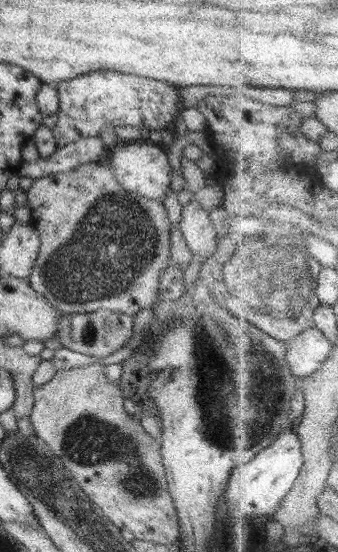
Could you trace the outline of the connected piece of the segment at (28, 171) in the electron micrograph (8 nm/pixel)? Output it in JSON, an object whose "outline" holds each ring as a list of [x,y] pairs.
{"outline":[[[100,136],[81,138],[57,147],[53,154],[47,157],[38,157],[36,161],[23,160],[19,173],[20,176],[36,180],[52,173],[68,172],[78,165],[97,162],[101,155],[105,155],[105,147]]]}

